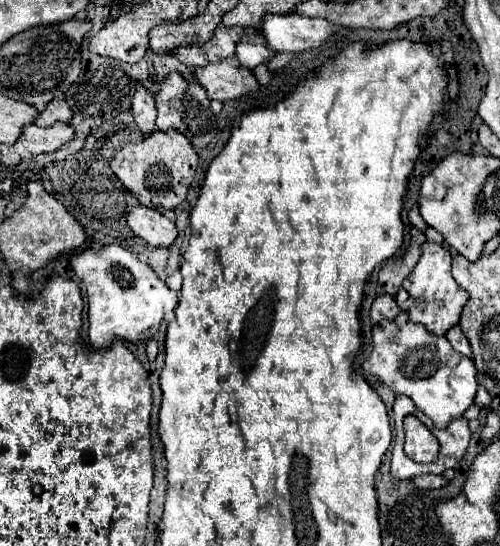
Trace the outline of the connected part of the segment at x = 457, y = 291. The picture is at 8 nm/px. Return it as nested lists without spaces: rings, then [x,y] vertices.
[[[427,242],[423,246],[423,256],[413,268],[413,272],[403,280],[397,296],[397,304],[401,310],[409,312],[409,318],[413,322],[421,322],[427,326],[429,332],[443,336],[451,326],[459,322],[461,308],[469,300],[469,294],[453,280],[451,276],[451,256],[449,250],[435,242]]]

